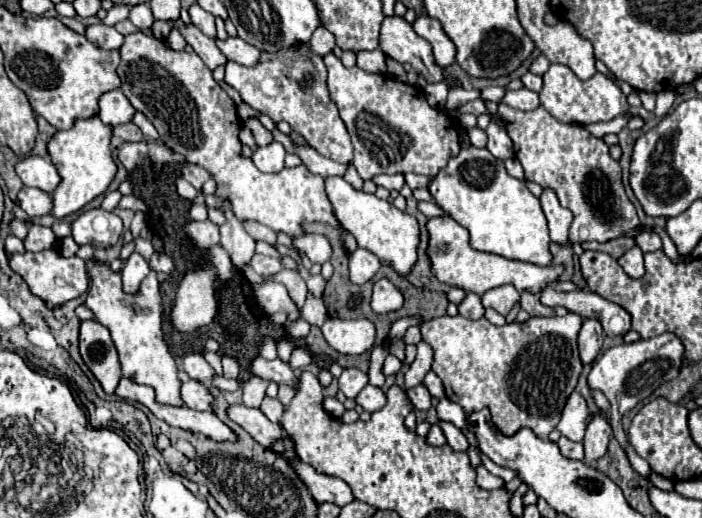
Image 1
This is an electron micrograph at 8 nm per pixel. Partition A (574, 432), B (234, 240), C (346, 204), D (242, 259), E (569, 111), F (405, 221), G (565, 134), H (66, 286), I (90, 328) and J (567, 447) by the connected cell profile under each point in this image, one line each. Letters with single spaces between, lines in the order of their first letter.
A
B D
C F
E
G
H
I
J

